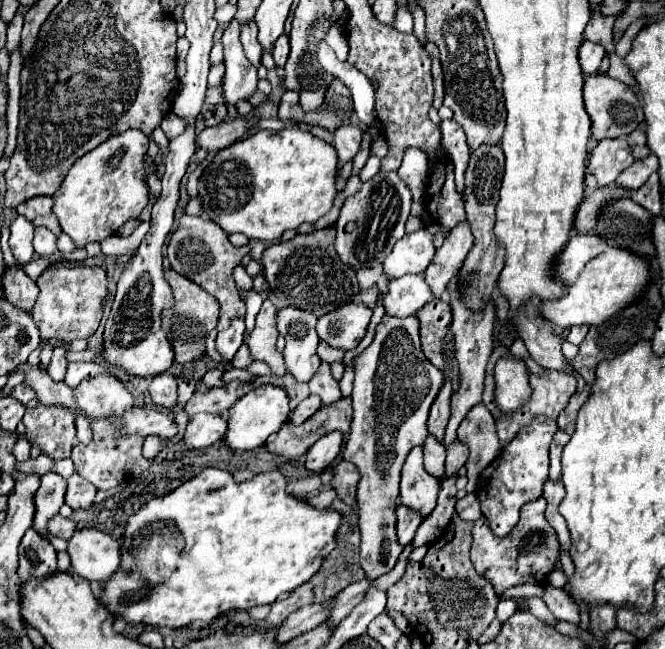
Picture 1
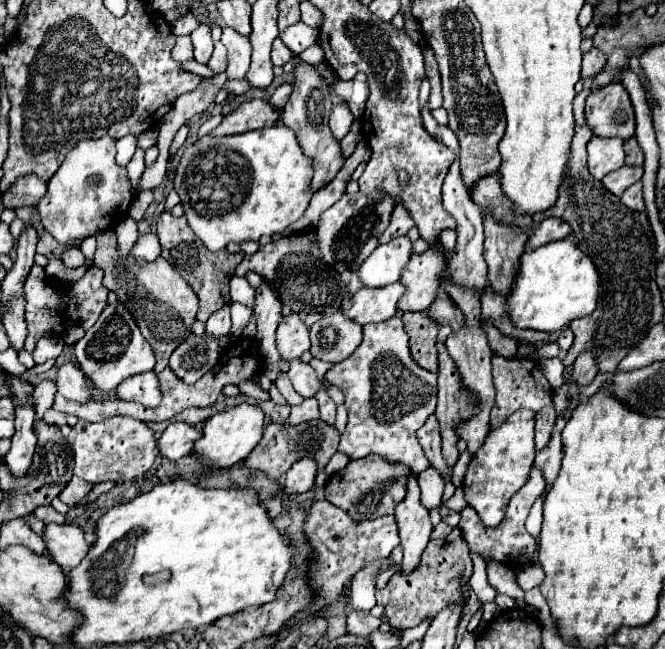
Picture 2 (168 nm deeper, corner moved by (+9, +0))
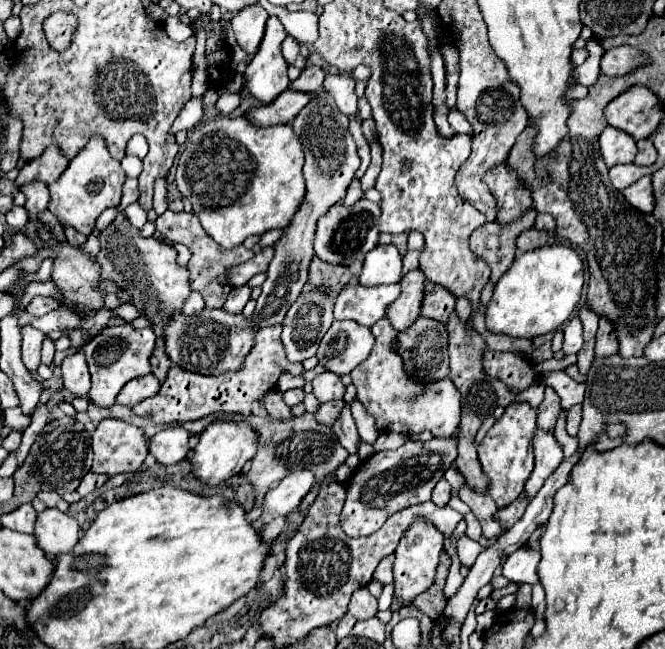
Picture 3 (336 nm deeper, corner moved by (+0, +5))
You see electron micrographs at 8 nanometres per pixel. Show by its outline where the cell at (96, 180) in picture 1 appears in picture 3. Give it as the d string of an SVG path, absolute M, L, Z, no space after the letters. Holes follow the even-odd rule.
M93 137L87 147L71 159L69 167L63 171L63 175L49 185L51 201L49 211L69 223L75 231L83 235L91 235L95 229L95 219L109 207L115 207L121 203L121 187L123 187L123 169L117 159L113 159L105 147L105 141L101 137Z

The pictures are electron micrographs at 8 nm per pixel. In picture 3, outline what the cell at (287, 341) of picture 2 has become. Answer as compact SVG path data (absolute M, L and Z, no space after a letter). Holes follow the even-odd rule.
M303 291L297 301L291 305L283 319L283 345L289 361L305 361L317 353L319 339L323 339L325 331L333 323L333 297L327 295L325 291Z

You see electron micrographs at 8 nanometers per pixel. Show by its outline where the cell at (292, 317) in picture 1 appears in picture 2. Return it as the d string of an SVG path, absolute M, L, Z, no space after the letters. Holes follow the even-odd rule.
M294 358L288 362L290 368L288 368L288 378L290 382L294 384L294 390L308 398L308 396L314 396L318 390L320 390L320 380L314 372L314 368L306 362L302 362L300 358Z

